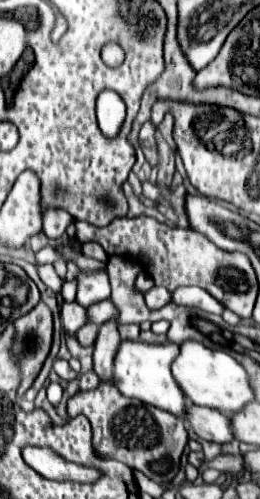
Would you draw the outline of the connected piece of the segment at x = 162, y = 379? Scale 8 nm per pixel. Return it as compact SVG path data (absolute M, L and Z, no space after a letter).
M122 340L114 356L114 384L126 398L136 398L170 414L184 416L186 398L170 372L172 358L178 356L178 344L146 344L142 340Z

